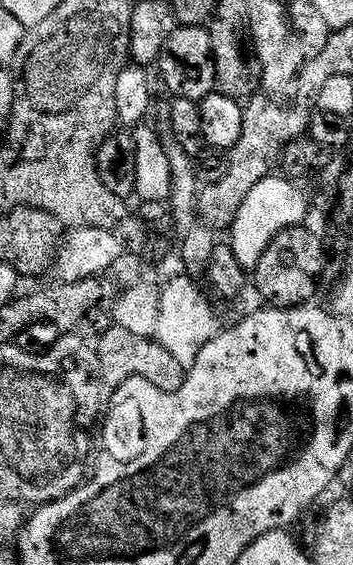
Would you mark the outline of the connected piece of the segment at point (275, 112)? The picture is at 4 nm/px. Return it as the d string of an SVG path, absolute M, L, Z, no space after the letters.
M258 92L244 103L241 137L226 153L228 164L221 178L200 189L199 215L210 227L228 229L252 188L270 175L269 167L276 165L278 152L296 135L308 131L309 120L299 107L293 104L279 106L274 100L274 97Z

